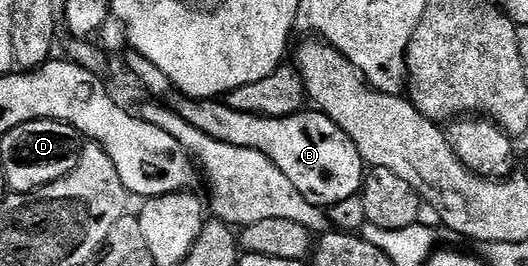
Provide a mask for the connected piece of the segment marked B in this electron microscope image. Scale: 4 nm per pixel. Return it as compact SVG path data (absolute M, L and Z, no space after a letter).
M180 94L175 98L171 102L172 110L185 122L211 134L213 140L267 154L267 158L287 174L287 182L312 204L341 204L360 193L367 165L359 150L355 150L355 142L351 142L351 138L322 112L302 110L294 116L256 116L231 110L228 103L220 99L193 100Z

